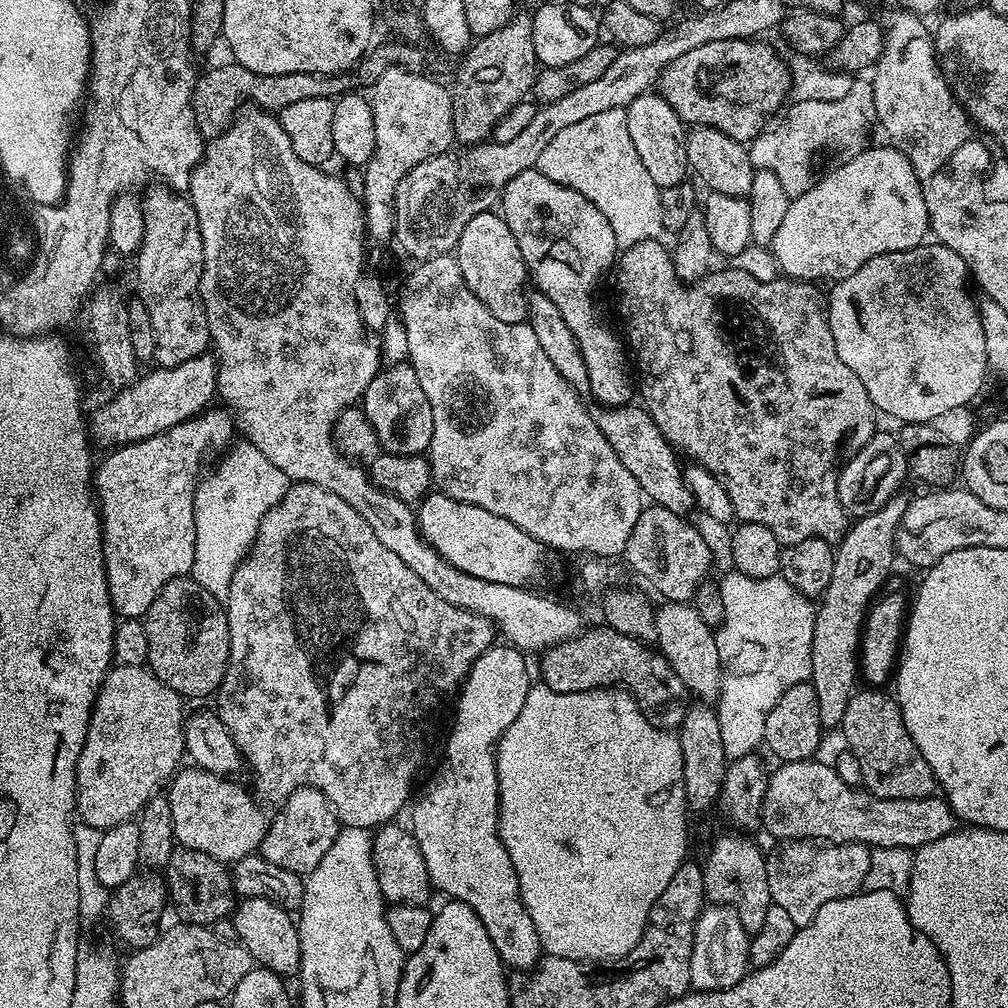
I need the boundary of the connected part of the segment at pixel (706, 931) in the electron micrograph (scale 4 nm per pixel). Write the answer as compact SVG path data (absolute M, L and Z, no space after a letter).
M722 904L705 907L697 918L693 953L688 959L692 988L697 992L717 992L742 982L750 971L748 951L751 945L750 933L743 928L734 909Z

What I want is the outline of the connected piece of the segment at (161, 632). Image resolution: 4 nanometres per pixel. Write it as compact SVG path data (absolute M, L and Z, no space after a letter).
M179 576L162 586L142 623L146 642L150 642L147 667L170 690L189 698L211 697L219 689L230 658L230 626L228 613L217 597L211 596L197 580Z

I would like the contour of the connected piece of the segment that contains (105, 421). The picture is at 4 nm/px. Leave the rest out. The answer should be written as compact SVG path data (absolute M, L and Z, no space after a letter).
M215 355L195 356L173 368L156 366L153 369L149 376L141 375L132 384L119 389L109 404L97 410L93 420L91 417L95 443L97 440L100 444L112 444L108 446L123 446L145 440L183 420L201 415L211 405L208 403L212 396L214 400L217 395Z

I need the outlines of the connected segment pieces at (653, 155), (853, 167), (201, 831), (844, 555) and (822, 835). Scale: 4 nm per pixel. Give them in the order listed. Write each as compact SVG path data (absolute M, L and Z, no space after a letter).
M645 94L637 97L628 105L626 111L634 150L638 150L638 158L642 158L642 166L646 166L650 178L654 178L654 182L661 190L685 183L687 176L684 175L689 175L690 165L684 121L678 118L678 114L659 94Z
M885 147L872 148L869 152L859 151L853 160L822 180L817 179L808 191L789 201L782 225L772 243L776 260L789 279L800 282L817 282L820 279L835 282L854 274L875 256L910 252L925 243L924 235L929 235L930 225L921 182L899 149Z
M195 766L187 767L177 771L166 792L177 841L185 848L202 851L223 862L235 862L253 855L268 832L269 817L264 817L251 794L239 788L235 779L216 776Z
M897 494L892 496L886 506L874 510L868 516L859 517L845 531L835 549L834 574L822 597L824 605L819 605L816 614L812 643L810 683L818 698L820 723L825 729L839 729L844 723L846 706L857 687L858 657L866 613L874 597L881 591L879 588L887 582L892 572L892 563L898 560L896 532L906 514L909 501L908 496Z
M819 759L799 760L793 764L787 762L779 765L780 769L768 777L768 789L764 792L762 805L762 824L777 841L802 840L811 842L817 836L820 840L828 840L833 844L867 844L873 850L888 848L907 848L915 850L930 842L938 842L952 832L957 831L958 817L948 801L939 795L929 796L927 800L887 800L878 798L871 792L857 791L842 778L838 778L835 767L831 763L819 764Z

